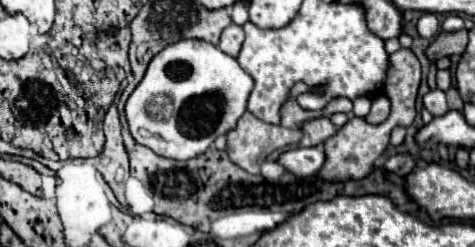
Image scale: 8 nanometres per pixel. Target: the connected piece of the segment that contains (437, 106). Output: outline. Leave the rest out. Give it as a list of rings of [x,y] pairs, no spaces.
[[[434,89],[434,91],[426,93],[426,95],[424,95],[424,107],[426,107],[434,117],[446,115],[446,113],[448,113],[448,105],[446,105],[446,95],[444,95],[444,91]]]

